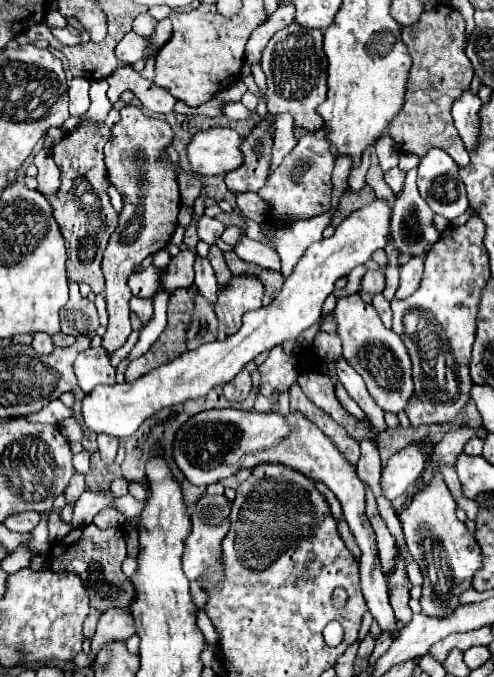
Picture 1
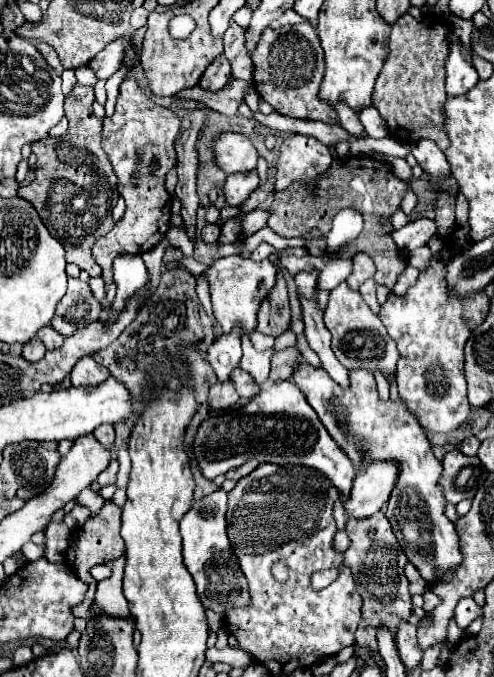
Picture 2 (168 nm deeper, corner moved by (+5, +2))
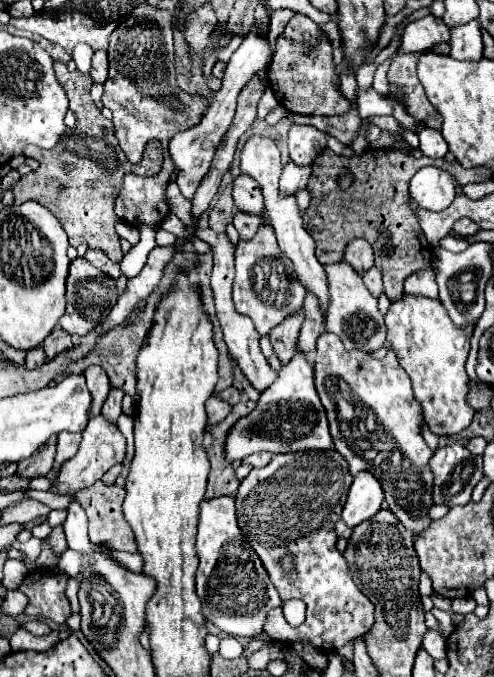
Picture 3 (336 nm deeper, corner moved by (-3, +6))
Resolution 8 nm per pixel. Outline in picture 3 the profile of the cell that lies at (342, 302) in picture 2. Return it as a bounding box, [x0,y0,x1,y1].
[326,262,386,352]

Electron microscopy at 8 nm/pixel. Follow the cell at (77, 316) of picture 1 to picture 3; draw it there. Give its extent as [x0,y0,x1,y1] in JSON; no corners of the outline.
[60,258,118,336]

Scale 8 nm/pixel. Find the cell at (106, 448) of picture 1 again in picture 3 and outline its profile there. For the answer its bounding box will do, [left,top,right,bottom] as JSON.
[102,388,124,424]

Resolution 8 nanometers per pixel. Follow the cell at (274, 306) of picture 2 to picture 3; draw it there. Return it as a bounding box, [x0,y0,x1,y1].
[270,310,304,364]

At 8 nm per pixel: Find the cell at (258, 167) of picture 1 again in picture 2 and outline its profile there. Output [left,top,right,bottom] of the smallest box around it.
[224,172,258,206]

